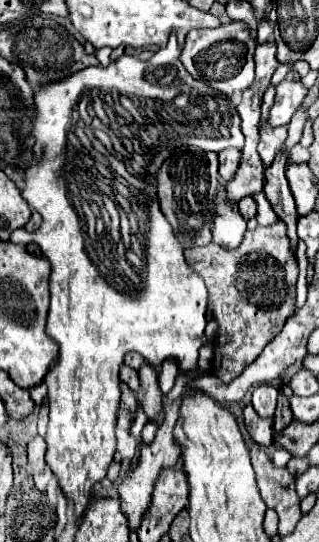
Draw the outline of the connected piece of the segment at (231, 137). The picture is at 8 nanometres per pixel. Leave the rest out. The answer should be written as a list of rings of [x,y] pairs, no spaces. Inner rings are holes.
[[[172,31],[172,35],[170,35],[170,39],[168,39],[168,45],[166,45],[166,47],[164,47],[164,49],[160,49],[160,51],[158,51],[158,53],[156,53],[156,55],[154,55],[154,57],[152,57],[152,59],[150,59],[150,61],[148,61],[148,63],[136,63],[136,57],[128,57],[128,55],[122,55],[122,57],[118,57],[118,59],[116,59],[116,61],[112,61],[112,63],[110,63],[110,65],[108,65],[108,67],[102,67],[102,65],[96,65],[96,67],[86,67],[86,69],[82,69],[82,71],[78,71],[78,73],[74,73],[74,75],[70,75],[70,77],[66,77],[66,79],[60,79],[60,81],[52,81],[52,83],[46,83],[46,85],[44,85],[44,87],[36,87],[36,89],[34,89],[34,103],[36,103],[36,105],[34,105],[34,113],[36,113],[36,115],[34,115],[34,117],[36,117],[36,119],[34,119],[34,121],[32,121],[32,137],[34,137],[34,147],[32,147],[32,163],[28,163],[28,167],[26,167],[26,171],[24,171],[24,183],[26,183],[26,187],[24,187],[24,189],[22,189],[22,197],[24,197],[24,199],[26,199],[26,201],[28,201],[28,203],[30,203],[30,207],[34,207],[34,209],[36,209],[36,211],[38,211],[38,213],[40,213],[40,215],[42,215],[42,225],[40,225],[40,227],[38,227],[38,229],[36,229],[36,231],[34,231],[34,233],[26,233],[26,231],[24,231],[24,229],[18,229],[18,233],[16,233],[16,235],[18,235],[18,239],[20,239],[20,237],[22,237],[22,235],[24,235],[24,237],[22,237],[22,239],[24,239],[24,241],[30,241],[30,243],[36,243],[36,245],[38,245],[38,247],[40,247],[40,249],[42,249],[42,253],[44,253],[44,255],[46,255],[46,257],[48,257],[48,261],[50,261],[50,265],[52,265],[52,273],[50,273],[50,311],[48,311],[48,325],[46,325],[46,335],[48,335],[48,337],[50,337],[50,339],[52,339],[52,341],[56,341],[56,343],[58,343],[58,349],[60,349],[60,351],[58,351],[58,363],[56,363],[56,365],[54,365],[54,367],[52,367],[52,371],[48,371],[48,373],[46,373],[46,377],[44,377],[44,383],[46,383],[46,385],[48,385],[48,405],[50,405],[50,423],[48,423],[48,433],[46,433],[46,443],[48,443],[48,449],[46,449],[46,463],[48,463],[48,465],[50,465],[50,469],[52,469],[52,471],[54,471],[54,475],[56,475],[56,477],[58,477],[58,485],[60,485],[60,489],[62,489],[62,491],[64,491],[64,495],[66,495],[66,497],[70,497],[70,499],[72,499],[72,501],[74,501],[74,505],[76,505],[76,515],[78,515],[78,517],[80,517],[80,515],[82,515],[82,513],[84,513],[84,509],[86,509],[86,505],[88,505],[88,501],[90,501],[90,489],[92,489],[92,485],[94,485],[94,483],[96,483],[96,481],[102,481],[102,479],[104,479],[104,477],[106,477],[106,471],[108,471],[108,465],[110,465],[110,463],[112,463],[112,455],[114,455],[114,451],[116,451],[116,437],[114,437],[114,427],[116,427],[116,411],[118,411],[118,403],[120,403],[120,377],[118,377],[118,371],[120,371],[120,367],[122,367],[122,363],[124,363],[124,355],[126,355],[126,353],[128,353],[128,351],[136,351],[136,353],[140,353],[140,355],[142,355],[142,357],[144,357],[144,361],[146,361],[146,363],[148,363],[148,365],[150,365],[150,367],[154,367],[154,369],[160,369],[160,367],[162,367],[162,363],[164,363],[164,361],[166,361],[166,359],[174,359],[174,361],[176,361],[176,363],[178,363],[178,369],[180,369],[180,373],[184,373],[184,371],[196,371],[196,369],[198,369],[198,349],[200,349],[200,347],[202,347],[202,345],[204,345],[204,343],[206,343],[206,335],[204,335],[204,327],[206,327],[206,307],[208,307],[208,291],[206,291],[206,287],[204,287],[204,281],[202,281],[202,279],[200,279],[200,277],[198,277],[198,275],[196,275],[196,273],[194,273],[194,271],[192,271],[192,269],[190,269],[190,265],[188,265],[188,263],[186,263],[186,259],[184,259],[184,247],[182,247],[182,243],[180,243],[180,241],[178,241],[178,237],[176,237],[176,235],[174,235],[174,231],[172,231],[172,227],[170,227],[170,223],[168,223],[168,221],[166,221],[166,217],[164,217],[164,215],[162,215],[162,211],[160,211],[160,203],[158,203],[158,195],[156,195],[156,173],[158,173],[158,169],[160,169],[160,167],[162,167],[162,163],[164,163],[164,161],[166,161],[166,159],[168,159],[168,155],[170,155],[170,147],[176,147],[176,145],[182,145],[182,143],[194,143],[194,145],[196,145],[196,147],[200,147],[200,149],[206,149],[206,151],[216,151],[216,153],[218,153],[218,151],[222,151],[222,149],[226,149],[226,147],[236,147],[236,149],[240,149],[240,147],[242,147],[242,145],[244,145],[244,135],[242,135],[242,131],[240,131],[240,117],[238,117],[238,111],[236,111],[236,109],[234,109],[234,107],[232,107],[232,103],[230,103],[230,99],[228,99],[228,109],[226,109],[226,111],[222,111],[222,109],[220,109],[220,101],[222,101],[222,99],[218,99],[218,97],[222,97],[222,95],[220,95],[220,93],[218,93],[218,91],[214,91],[214,89],[212,89],[212,87],[208,87],[208,83],[204,83],[204,81],[196,81],[196,79],[194,79],[194,77],[192,77],[192,75],[190,75],[190,73],[188,73],[188,71],[186,71],[186,69],[184,69],[184,65],[182,65],[182,63],[180,63],[180,59],[178,59],[178,55],[180,55],[180,49],[178,49],[178,39],[176,39],[176,31]],[[106,93],[120,93],[120,95],[126,95],[126,97],[130,97],[130,99],[124,99],[124,101],[122,101],[122,109],[124,109],[124,111],[126,111],[126,115],[104,115],[104,117],[98,117],[98,119],[96,119],[96,123],[94,123],[94,119],[92,119],[92,121],[90,121],[90,123],[86,123],[86,127],[84,127],[84,125],[82,125],[82,123],[84,123],[84,121],[80,121],[80,119],[76,119],[76,113],[80,113],[80,101],[84,101],[84,99],[86,99],[86,101],[90,101],[90,97],[92,97],[92,109],[94,109],[94,107],[96,107],[96,105],[94,105],[94,103],[98,103],[98,101],[100,101],[100,99],[102,99],[102,101],[104,101],[104,95],[106,95]],[[94,127],[98,127],[98,129],[100,129],[100,131],[104,131],[104,133],[106,133],[106,137],[108,137],[108,139],[110,139],[110,141],[112,141],[112,143],[110,143],[110,145],[102,145],[102,143],[100,143],[100,141],[98,141],[98,143],[94,143],[94,141],[92,141],[92,137],[94,137]],[[148,147],[156,147],[156,155],[144,155],[144,153],[146,153],[146,151],[152,151],[152,149],[148,149]],[[126,187],[132,187],[132,191],[134,191],[134,193],[142,193],[142,195],[144,195],[144,197],[146,197],[146,203],[148,203],[148,209],[150,209],[150,221],[148,221],[148,227],[146,227],[146,267],[138,267],[138,269],[134,269],[134,267],[132,267],[132,265],[130,265],[130,263],[128,263],[128,261],[126,261],[126,259],[124,259],[124,257],[122,257],[122,255],[120,255],[120,253],[118,253],[118,245],[116,245],[116,241],[114,241],[114,237],[112,237],[112,215],[110,215],[110,213],[108,213],[108,211],[106,211],[106,205],[104,205],[104,199],[116,199],[116,193],[126,193]]]

